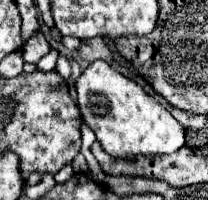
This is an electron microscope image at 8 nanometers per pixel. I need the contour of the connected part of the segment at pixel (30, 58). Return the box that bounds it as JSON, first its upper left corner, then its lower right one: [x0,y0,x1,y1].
[22,29,50,63]

